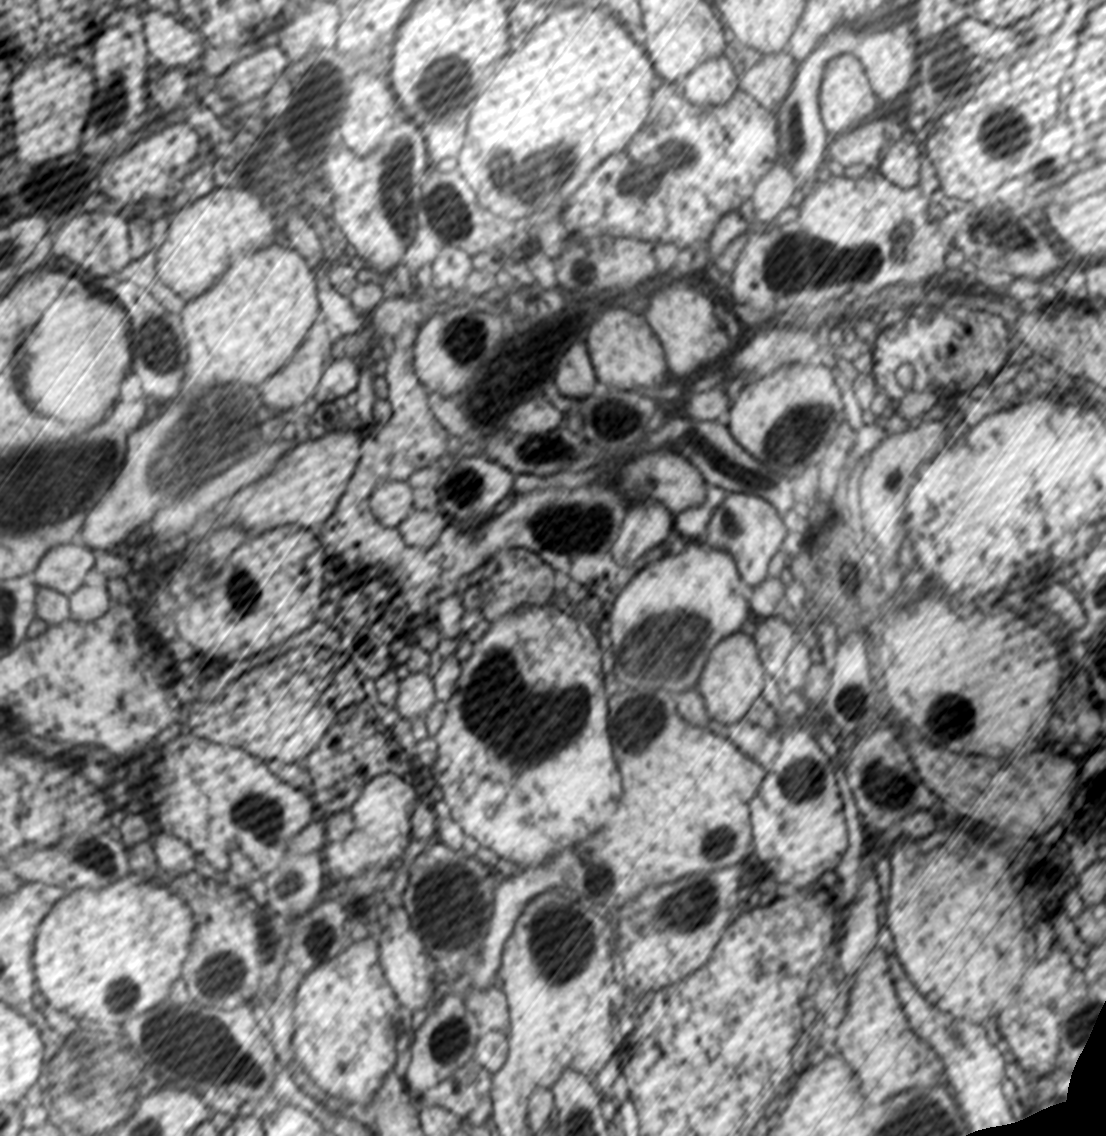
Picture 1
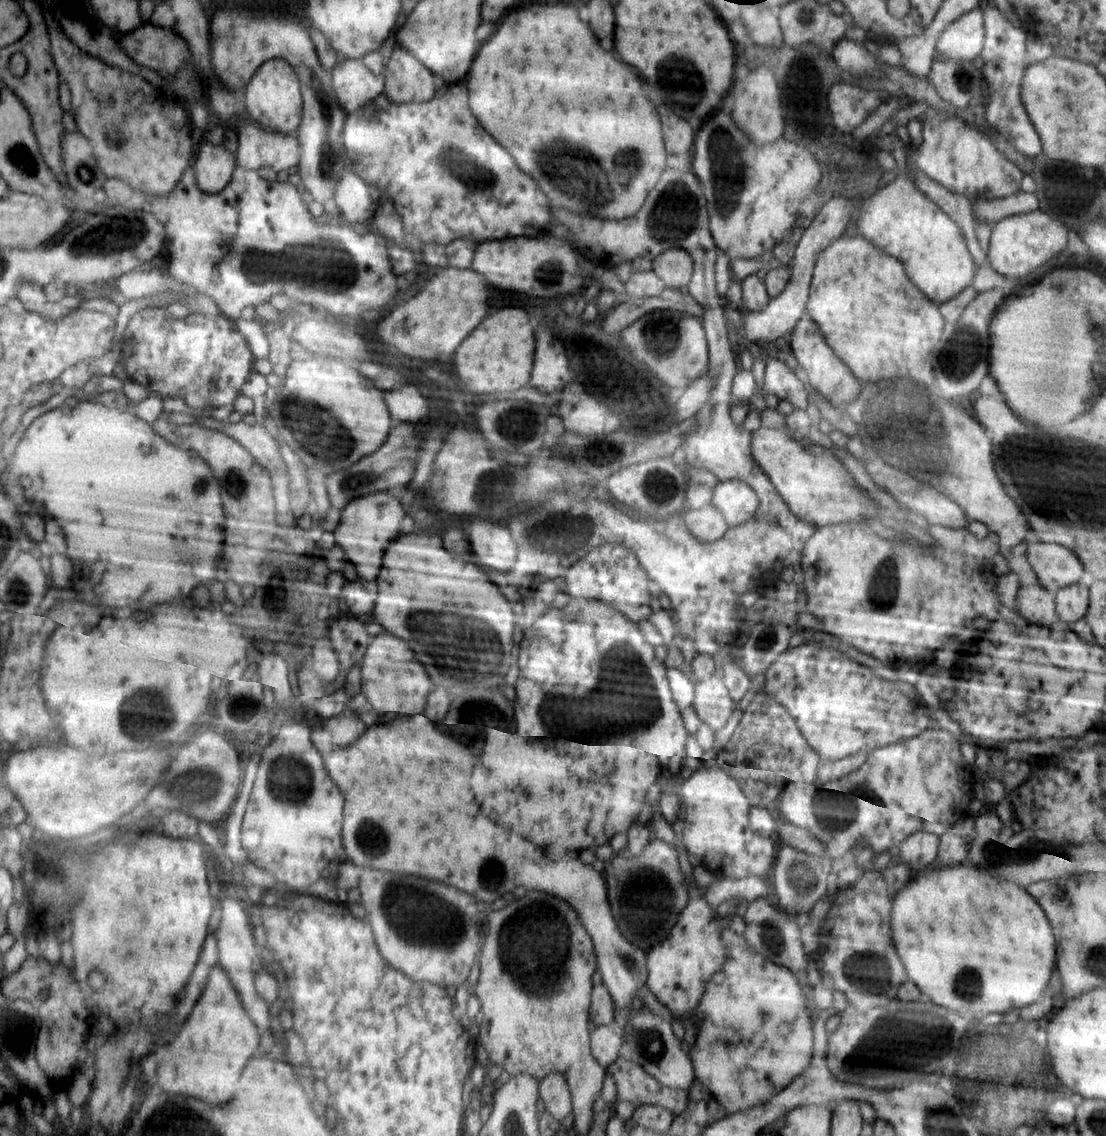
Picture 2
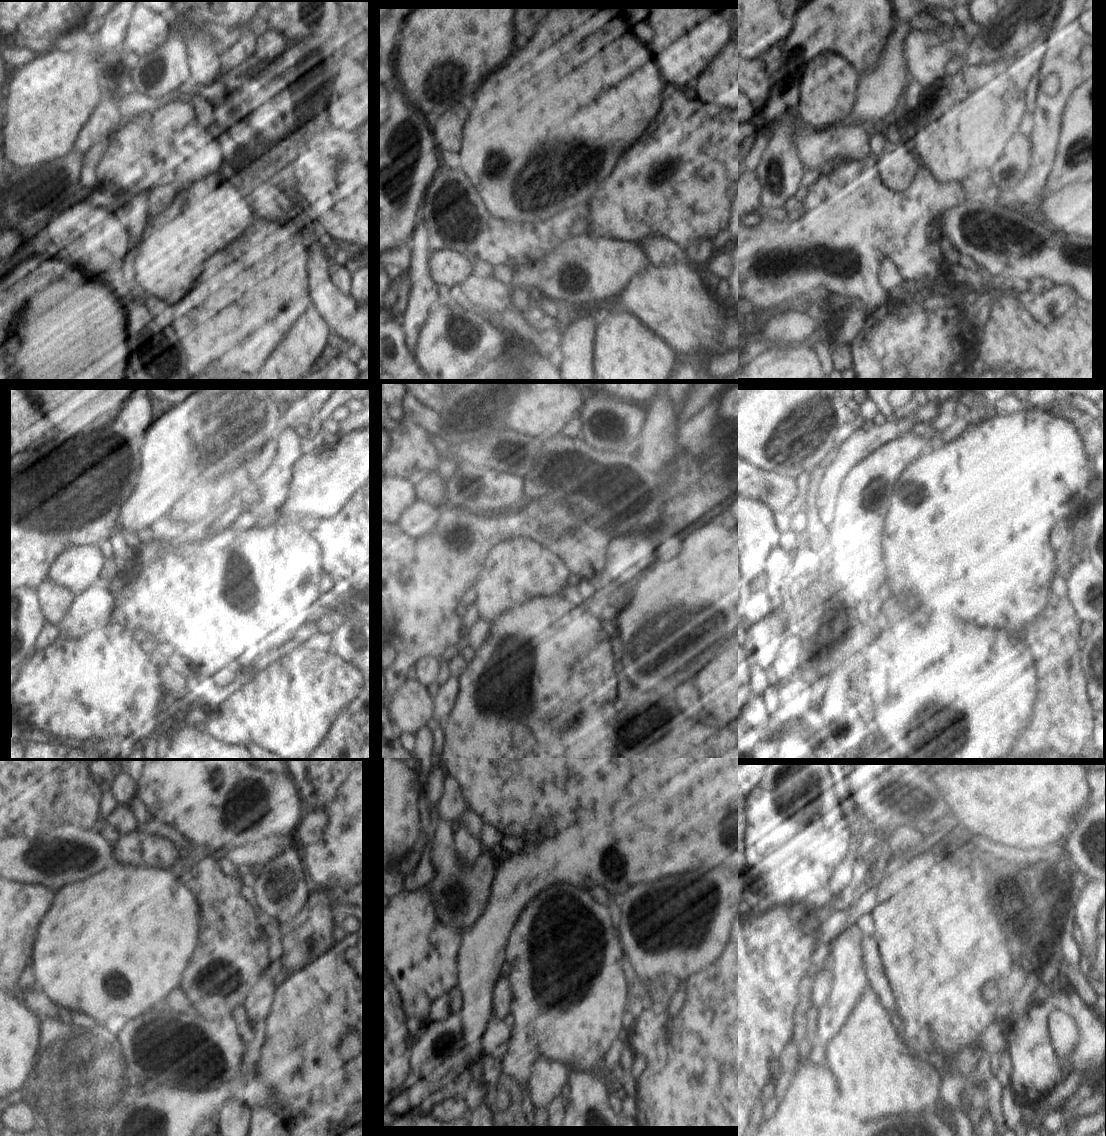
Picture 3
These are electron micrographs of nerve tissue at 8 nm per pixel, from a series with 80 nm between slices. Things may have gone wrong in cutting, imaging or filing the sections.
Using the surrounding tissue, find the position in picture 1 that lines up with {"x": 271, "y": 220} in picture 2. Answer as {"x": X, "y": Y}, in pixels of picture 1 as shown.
{"x": 848, "y": 217}

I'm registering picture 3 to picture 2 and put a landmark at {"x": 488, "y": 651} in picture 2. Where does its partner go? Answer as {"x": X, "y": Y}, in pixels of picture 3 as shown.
{"x": 644, "y": 653}

